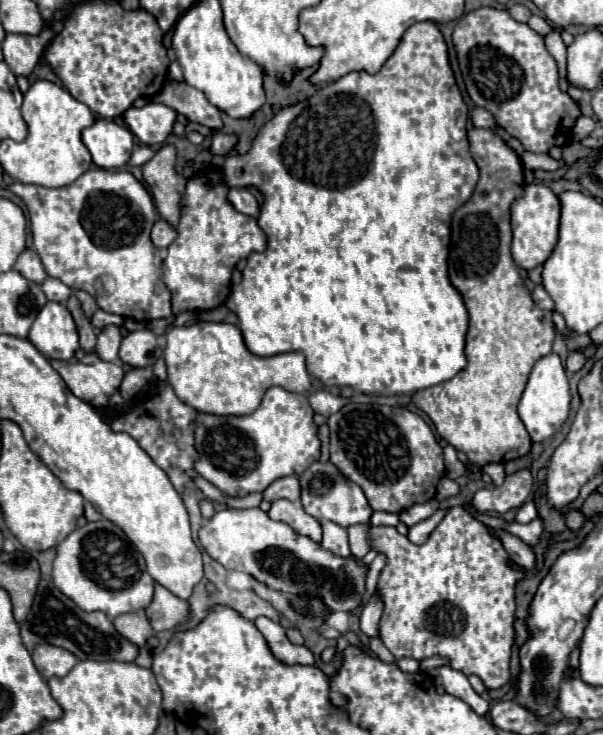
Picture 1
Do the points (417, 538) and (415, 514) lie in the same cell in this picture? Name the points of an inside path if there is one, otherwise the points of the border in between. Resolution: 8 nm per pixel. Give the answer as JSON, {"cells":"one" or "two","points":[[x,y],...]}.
{"cells":"two","points":[[410,527],[423,520],[429,519],[435,512],[437,512],[437,510],[440,510],[442,507]]}

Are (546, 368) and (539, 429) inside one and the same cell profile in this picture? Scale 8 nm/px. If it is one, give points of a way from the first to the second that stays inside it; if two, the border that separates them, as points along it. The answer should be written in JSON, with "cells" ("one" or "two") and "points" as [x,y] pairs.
{"cells":"one","points":[[546,399]]}

